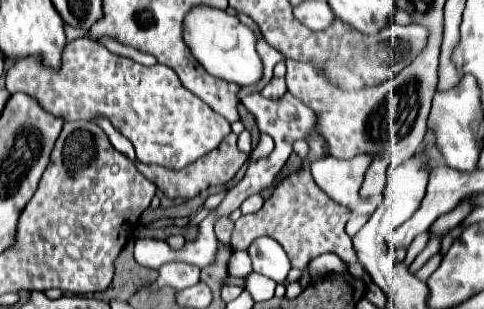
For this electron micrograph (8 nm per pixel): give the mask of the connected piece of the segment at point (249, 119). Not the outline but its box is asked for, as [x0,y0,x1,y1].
[238,103,260,145]

